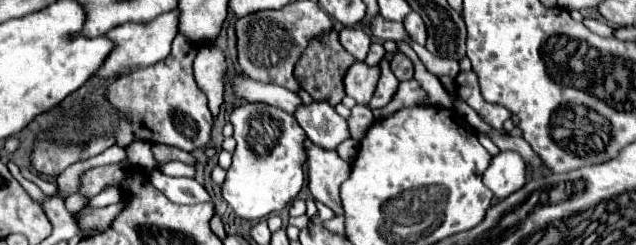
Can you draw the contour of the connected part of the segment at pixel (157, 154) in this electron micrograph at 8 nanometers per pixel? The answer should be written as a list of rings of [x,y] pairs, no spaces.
[[[152,145],[152,155],[156,159],[156,163],[170,163],[170,161],[182,161],[182,163],[188,163],[188,165],[196,165],[196,159],[178,149],[178,147],[168,147],[168,145]]]

